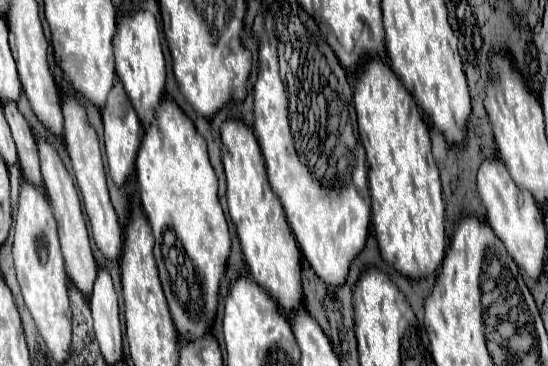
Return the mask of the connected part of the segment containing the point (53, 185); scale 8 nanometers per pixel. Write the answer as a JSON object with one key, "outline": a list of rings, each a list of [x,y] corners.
{"outline":[[[38,138],[38,152],[40,152],[40,164],[42,164],[42,178],[44,178],[44,188],[48,194],[48,200],[52,204],[56,222],[58,222],[58,236],[60,236],[60,246],[62,246],[62,254],[66,260],[66,272],[68,278],[88,296],[92,292],[98,268],[92,256],[92,248],[90,248],[90,234],[86,228],[86,220],[82,214],[82,202],[78,196],[78,190],[62,162],[62,158],[58,156],[56,148],[52,144],[48,144],[44,138]]]}

